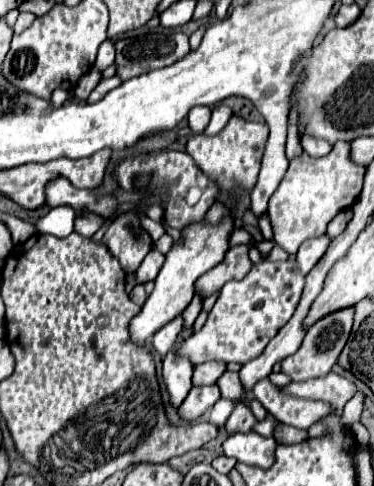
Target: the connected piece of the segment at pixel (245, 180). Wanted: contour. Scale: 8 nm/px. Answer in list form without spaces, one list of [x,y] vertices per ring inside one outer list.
[[[231,116],[227,126],[219,134],[215,134],[215,136],[207,136],[207,134],[191,136],[187,142],[187,152],[195,160],[195,166],[209,180],[213,180],[221,192],[233,194],[239,186],[243,190],[251,190],[255,186],[257,174],[261,168],[261,158],[263,158],[265,144],[267,144],[267,136],[269,136],[267,124],[247,122],[239,116]]]

